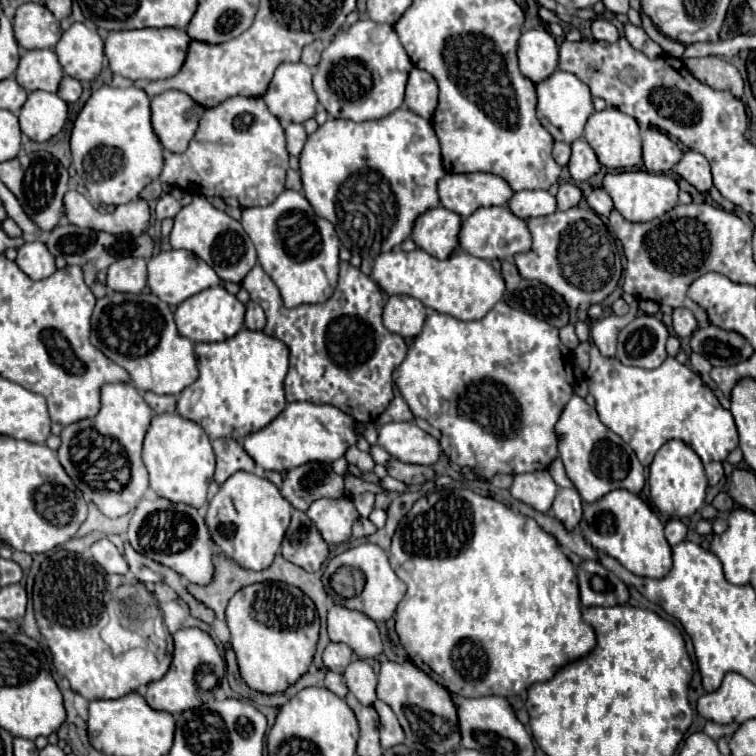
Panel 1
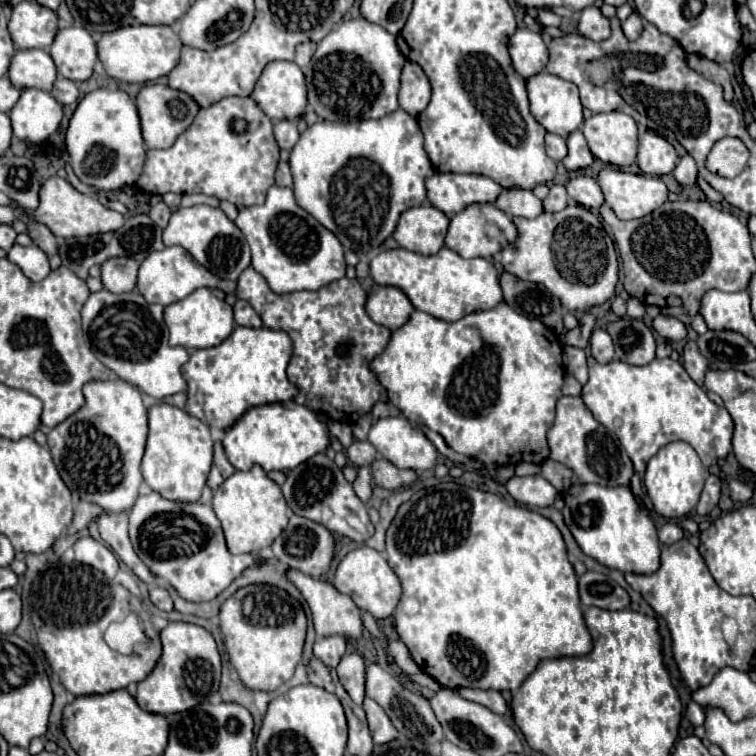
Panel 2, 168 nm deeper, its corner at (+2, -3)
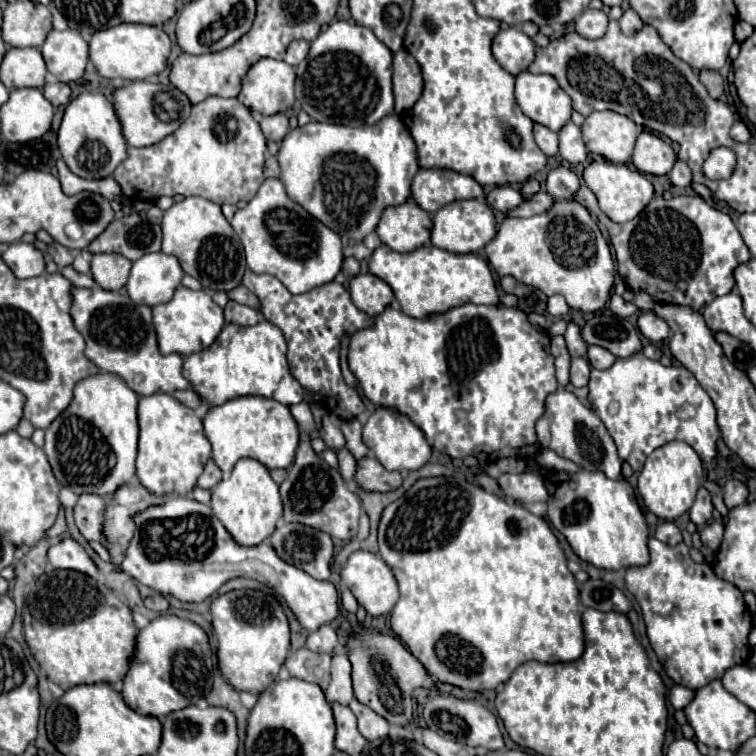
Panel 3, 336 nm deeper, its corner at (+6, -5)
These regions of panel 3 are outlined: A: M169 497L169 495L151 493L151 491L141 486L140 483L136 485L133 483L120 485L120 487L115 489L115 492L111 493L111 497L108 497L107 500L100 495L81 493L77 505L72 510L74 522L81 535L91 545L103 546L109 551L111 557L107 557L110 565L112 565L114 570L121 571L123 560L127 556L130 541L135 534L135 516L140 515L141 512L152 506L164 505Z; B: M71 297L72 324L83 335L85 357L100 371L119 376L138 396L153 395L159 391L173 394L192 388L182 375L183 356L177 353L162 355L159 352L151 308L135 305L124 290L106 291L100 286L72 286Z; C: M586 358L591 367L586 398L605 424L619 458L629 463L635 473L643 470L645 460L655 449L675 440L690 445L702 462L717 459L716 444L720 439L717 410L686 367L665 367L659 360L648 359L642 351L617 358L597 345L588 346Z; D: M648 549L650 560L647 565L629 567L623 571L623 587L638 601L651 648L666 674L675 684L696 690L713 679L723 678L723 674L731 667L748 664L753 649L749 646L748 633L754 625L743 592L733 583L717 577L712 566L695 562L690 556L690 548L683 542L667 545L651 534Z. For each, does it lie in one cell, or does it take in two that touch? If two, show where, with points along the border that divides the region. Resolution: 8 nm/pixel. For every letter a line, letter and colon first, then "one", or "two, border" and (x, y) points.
A: two, border (105, 500), (102, 522), (99, 544)
B: one
C: two, border (617, 358), (607, 368), (591, 368)
D: one

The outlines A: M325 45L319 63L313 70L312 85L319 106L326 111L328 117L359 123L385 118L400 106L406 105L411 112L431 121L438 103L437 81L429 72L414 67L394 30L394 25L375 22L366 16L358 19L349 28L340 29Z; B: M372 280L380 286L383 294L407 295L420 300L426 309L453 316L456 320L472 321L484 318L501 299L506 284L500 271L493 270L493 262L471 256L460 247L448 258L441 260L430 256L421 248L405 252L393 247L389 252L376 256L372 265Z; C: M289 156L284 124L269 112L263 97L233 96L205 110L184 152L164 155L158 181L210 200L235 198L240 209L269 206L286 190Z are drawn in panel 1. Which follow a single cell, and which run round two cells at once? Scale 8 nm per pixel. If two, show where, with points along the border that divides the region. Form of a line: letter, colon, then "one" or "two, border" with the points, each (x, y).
A: two, border (413, 66), (407, 74), (403, 96), (404, 104)
B: one
C: one

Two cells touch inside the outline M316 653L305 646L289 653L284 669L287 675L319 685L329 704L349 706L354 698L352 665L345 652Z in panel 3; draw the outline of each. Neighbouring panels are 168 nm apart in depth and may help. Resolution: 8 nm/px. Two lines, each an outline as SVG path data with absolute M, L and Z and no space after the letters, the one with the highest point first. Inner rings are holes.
M305 646L295 652L289 653L284 669L289 669L287 675L304 679L319 685L322 690L327 690L330 684L330 668L333 654L316 653Z
M341 652L341 655L337 655L338 653L333 653L330 684L327 690L324 690L324 695L329 704L349 706L354 698L351 678L352 665L345 652Z

